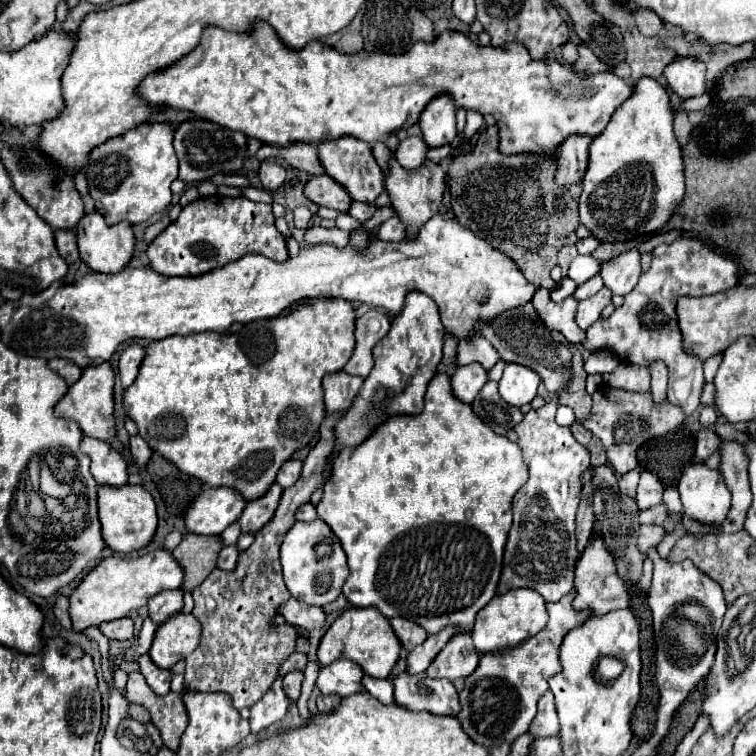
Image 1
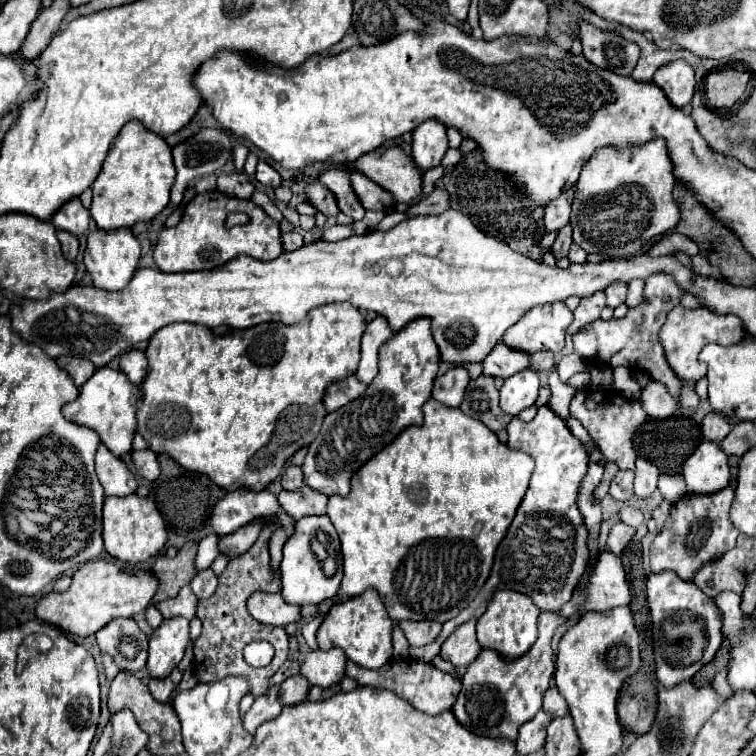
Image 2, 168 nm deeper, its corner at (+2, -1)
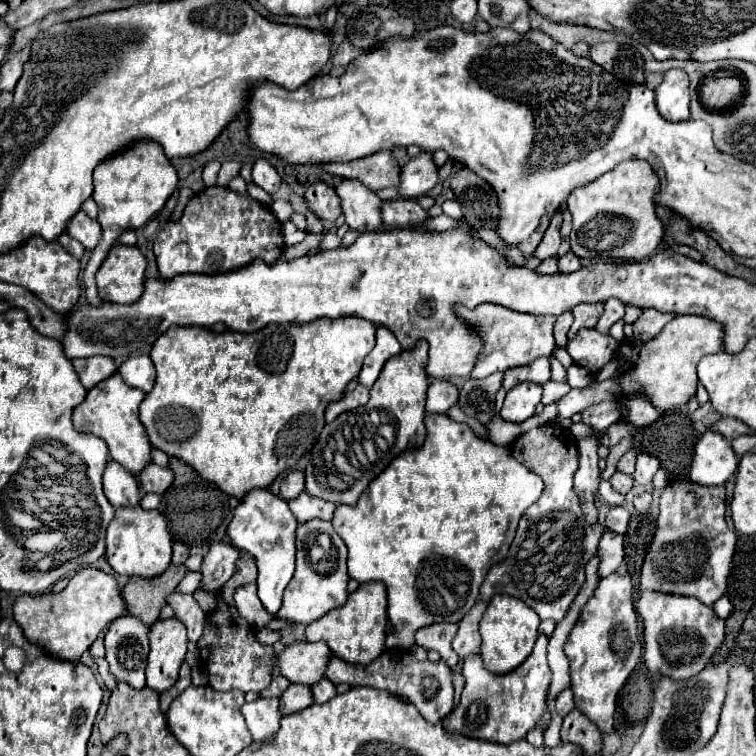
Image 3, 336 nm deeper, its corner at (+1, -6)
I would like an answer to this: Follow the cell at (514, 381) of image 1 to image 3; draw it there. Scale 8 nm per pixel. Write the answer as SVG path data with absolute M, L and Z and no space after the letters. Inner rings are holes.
M520 383L506 393L504 407L500 411L502 419L512 423L522 423L534 415L536 405L542 399L542 387L536 383Z

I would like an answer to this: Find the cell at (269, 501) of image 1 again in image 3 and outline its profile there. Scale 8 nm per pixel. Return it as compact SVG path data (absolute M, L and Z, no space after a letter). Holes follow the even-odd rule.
M214 543L202 561L202 581L198 591L218 593L220 587L232 577L234 563L240 557L240 551L228 543Z

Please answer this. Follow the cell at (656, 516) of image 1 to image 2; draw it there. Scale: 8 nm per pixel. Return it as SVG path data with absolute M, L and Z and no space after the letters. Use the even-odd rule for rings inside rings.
M623 508L621 510L621 520L625 522L625 524L629 524L629 526L639 526L641 522L643 522L643 514L641 514L641 510L637 510L637 508Z

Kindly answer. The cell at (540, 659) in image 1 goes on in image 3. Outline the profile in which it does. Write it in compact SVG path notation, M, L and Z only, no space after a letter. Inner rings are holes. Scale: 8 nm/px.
M540 635L532 655L518 669L506 675L488 673L482 665L480 655L468 655L462 661L464 689L462 689L460 705L452 709L448 717L444 717L446 731L460 733L470 739L500 743L500 745L510 745L516 739L524 739L526 733L536 727L536 719L544 715L544 703L546 703L548 679L550 679L546 645L548 639Z

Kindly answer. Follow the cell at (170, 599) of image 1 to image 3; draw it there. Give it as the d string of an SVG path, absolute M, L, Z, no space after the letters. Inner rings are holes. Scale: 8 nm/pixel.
M172 593L168 597L168 603L174 607L176 619L180 619L186 625L188 639L196 643L202 637L206 623L206 613L202 611L202 607L196 603L192 595L184 595L184 593Z

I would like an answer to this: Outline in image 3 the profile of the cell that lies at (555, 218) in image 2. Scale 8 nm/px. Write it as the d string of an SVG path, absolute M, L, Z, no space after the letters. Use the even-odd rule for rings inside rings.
M556 213L552 217L552 221L550 221L550 225L548 225L544 237L542 237L542 241L540 241L540 245L534 251L536 259L544 261L548 257L556 257L558 255L558 247L560 247L560 233L558 233L558 229L560 229L560 225L562 225L562 215Z

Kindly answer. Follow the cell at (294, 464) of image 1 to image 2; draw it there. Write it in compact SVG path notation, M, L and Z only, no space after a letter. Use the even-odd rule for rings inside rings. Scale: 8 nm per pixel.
M289 466L283 472L281 486L283 486L283 490L299 490L303 486L303 470L299 466Z

